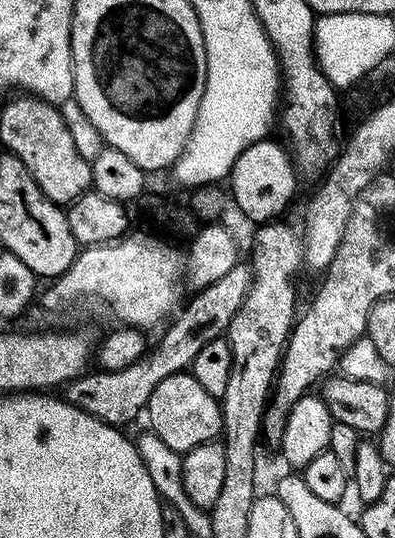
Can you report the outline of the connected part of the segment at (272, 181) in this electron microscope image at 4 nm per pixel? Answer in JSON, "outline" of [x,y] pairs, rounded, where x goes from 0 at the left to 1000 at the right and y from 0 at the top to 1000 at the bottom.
{"outline":[[[671,258],[623,273],[623,281],[603,288],[582,323],[582,361],[595,387],[608,387],[646,414],[686,414],[701,409],[749,359],[752,316],[744,312],[742,294],[716,268],[709,271],[689,260]]]}

